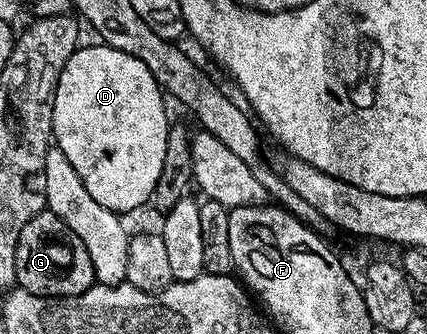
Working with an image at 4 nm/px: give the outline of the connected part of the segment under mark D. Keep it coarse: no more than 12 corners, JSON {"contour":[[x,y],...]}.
{"contour":[[84,44],[52,137],[124,216],[151,199],[170,125],[140,58]]}

